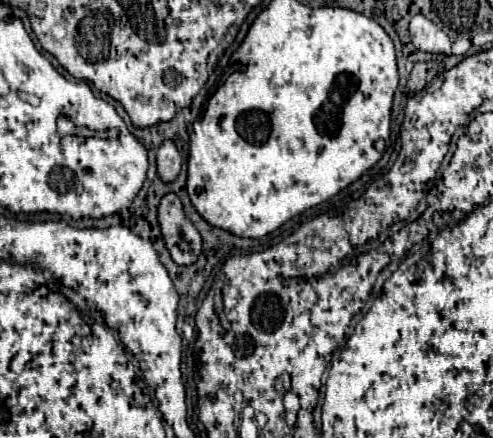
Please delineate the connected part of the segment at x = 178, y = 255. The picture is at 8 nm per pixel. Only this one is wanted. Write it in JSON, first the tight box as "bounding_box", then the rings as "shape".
{"bounding_box":[158,192,202,266],"shape":[[[168,192],[162,198],[158,206],[158,220],[172,260],[184,266],[194,264],[202,250],[202,238],[194,224],[186,218],[182,202],[174,192]]]}

